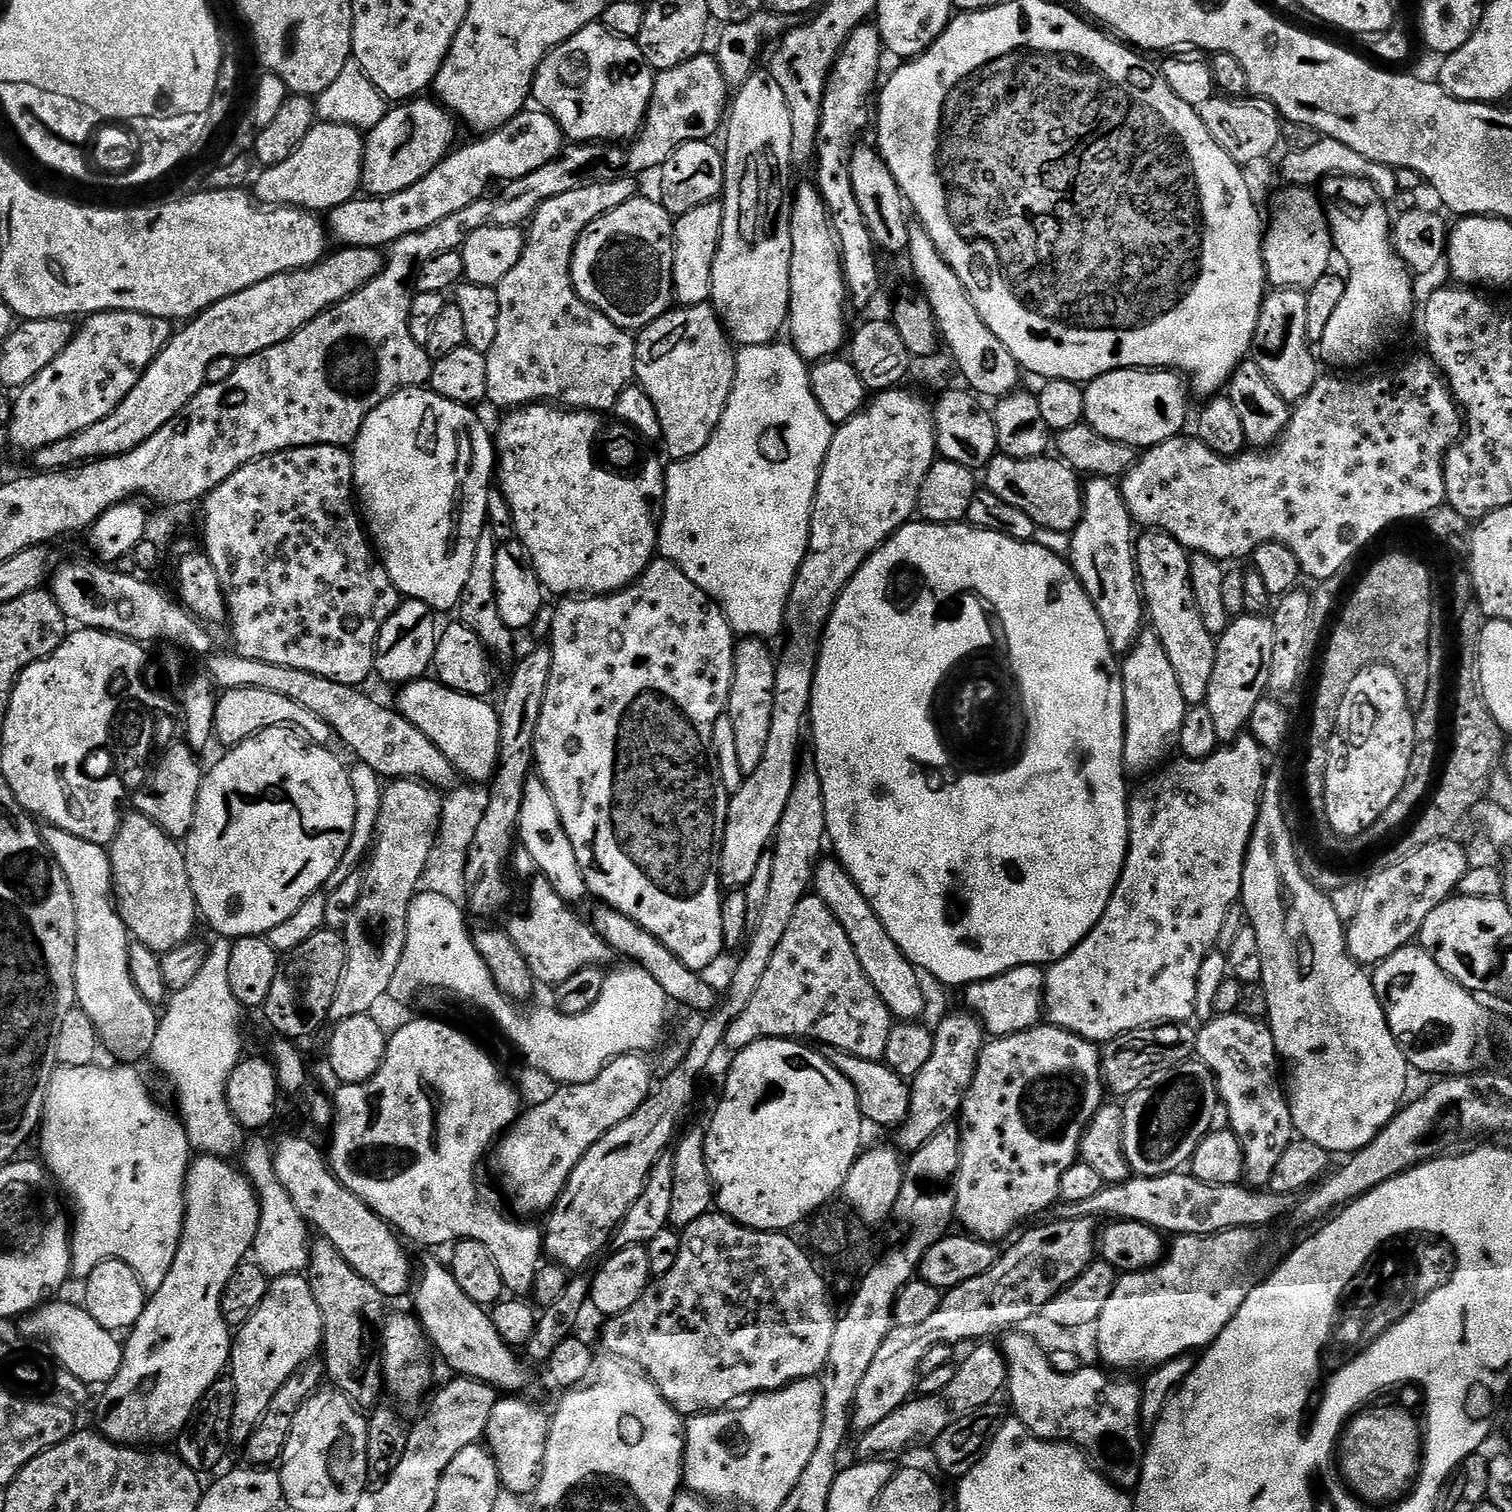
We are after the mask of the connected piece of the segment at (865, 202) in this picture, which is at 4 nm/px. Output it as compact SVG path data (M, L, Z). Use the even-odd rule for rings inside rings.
M872 146L853 148L850 172L854 182L854 194L858 198L858 206L862 210L864 220L868 224L873 245L880 250L885 248L888 252L903 253L908 247L909 213L906 211L904 195L900 193L900 188L890 174L886 162L880 157L879 151Z

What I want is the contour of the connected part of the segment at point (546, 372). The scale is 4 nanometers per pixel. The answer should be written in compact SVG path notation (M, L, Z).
M624 174L619 178L605 178L602 182L558 194L542 206L526 228L526 243L514 270L495 287L498 294L498 338L486 354L486 400L496 408L515 410L529 404L555 402L572 410L597 414L611 413L622 390L636 380L637 337L629 329L619 328L606 314L588 304L572 284L572 259L578 238L602 214L637 199L637 181Z

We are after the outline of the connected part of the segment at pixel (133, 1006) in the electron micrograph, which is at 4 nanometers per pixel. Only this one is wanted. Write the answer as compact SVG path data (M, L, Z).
M51 826L45 827L42 835L62 874L66 874L66 886L70 886L70 898L74 898L77 1005L90 1014L90 1022L94 1022L106 1052L117 1056L120 1062L144 1060L154 1046L158 1012L154 1005L142 998L142 994L138 994L138 986L134 986L128 953L130 933L116 908L109 849L102 844L86 842L86 838L78 838L78 834L66 834L66 830Z

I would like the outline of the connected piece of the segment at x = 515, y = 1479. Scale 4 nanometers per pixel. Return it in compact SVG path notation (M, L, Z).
M516 1394L497 1399L490 1414L490 1422L486 1422L484 1440L498 1466L501 1489L518 1497L528 1498L535 1493L542 1474L550 1416L547 1411L544 1413L542 1409L520 1399L524 1398Z

